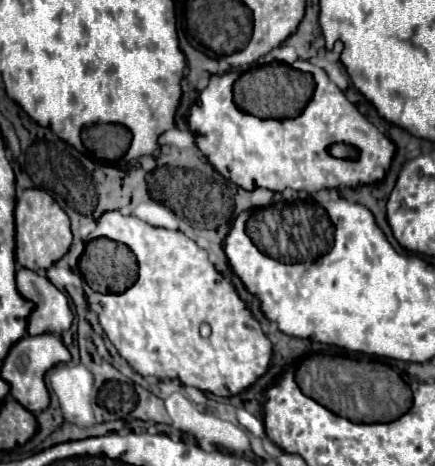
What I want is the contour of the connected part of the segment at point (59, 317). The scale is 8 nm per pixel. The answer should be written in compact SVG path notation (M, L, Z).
M18 269L16 287L24 299L30 299L36 305L28 319L30 335L62 335L70 329L74 313L70 309L68 297L58 291L46 275L38 275L30 269Z

